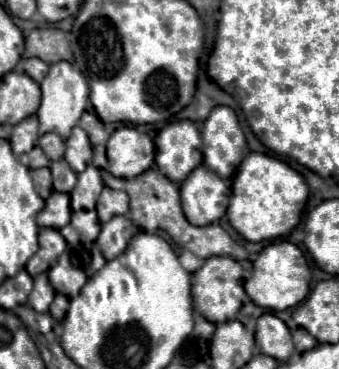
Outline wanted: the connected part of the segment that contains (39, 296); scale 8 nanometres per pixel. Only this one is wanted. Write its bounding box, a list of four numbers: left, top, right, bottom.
[28,274,56,312]

